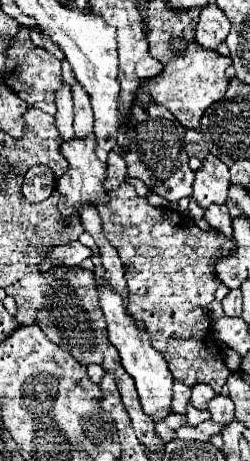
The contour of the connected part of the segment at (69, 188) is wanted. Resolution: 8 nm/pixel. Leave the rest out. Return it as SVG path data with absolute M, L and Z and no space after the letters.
M88 135L86 139L72 139L72 141L62 143L62 155L70 163L66 175L62 175L60 181L58 181L58 193L60 193L58 207L60 207L60 213L62 213L64 219L70 219L70 217L78 215L84 205L98 207L102 203L108 203L108 195L102 187L102 181L106 177L106 163L102 163L96 157L94 147L96 147L94 135Z

